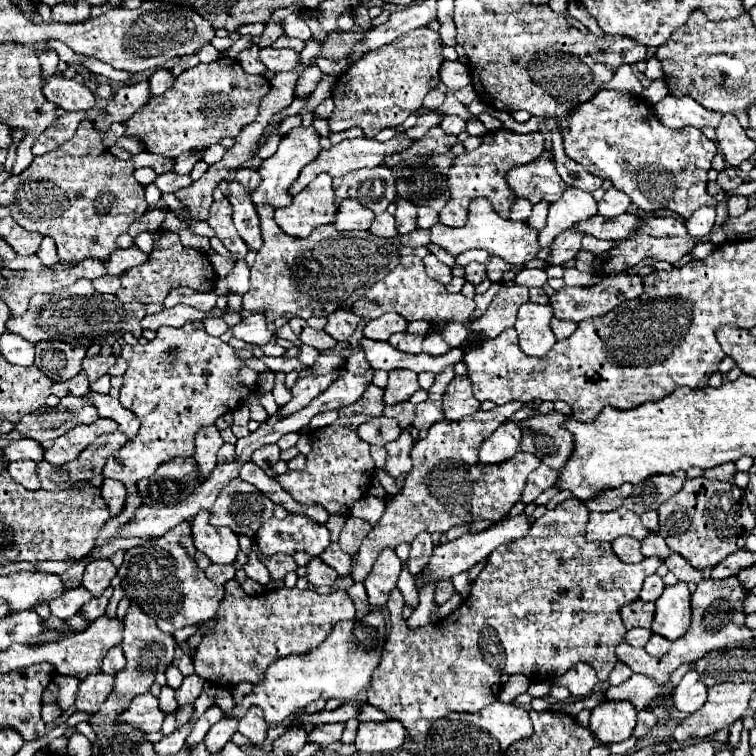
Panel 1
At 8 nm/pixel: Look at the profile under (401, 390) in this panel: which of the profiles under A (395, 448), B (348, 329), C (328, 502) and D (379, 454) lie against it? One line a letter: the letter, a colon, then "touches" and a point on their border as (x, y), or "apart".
A: apart
B: apart
C: touches (382, 397)
D: apart

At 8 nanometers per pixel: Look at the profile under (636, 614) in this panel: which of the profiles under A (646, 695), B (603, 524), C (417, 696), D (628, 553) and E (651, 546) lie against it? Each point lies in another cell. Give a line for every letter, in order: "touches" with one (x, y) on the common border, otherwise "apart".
A: apart
B: apart
C: touches (620, 613)
D: apart
E: apart

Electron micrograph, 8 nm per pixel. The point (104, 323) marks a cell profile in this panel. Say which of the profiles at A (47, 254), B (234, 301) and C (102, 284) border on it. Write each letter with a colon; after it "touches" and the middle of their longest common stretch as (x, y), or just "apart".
A: apart
B: apart
C: touches (100, 291)

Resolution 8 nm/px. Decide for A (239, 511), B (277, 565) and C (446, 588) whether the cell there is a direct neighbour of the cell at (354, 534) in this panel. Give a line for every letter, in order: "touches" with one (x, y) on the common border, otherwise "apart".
A: apart
B: apart
C: apart

